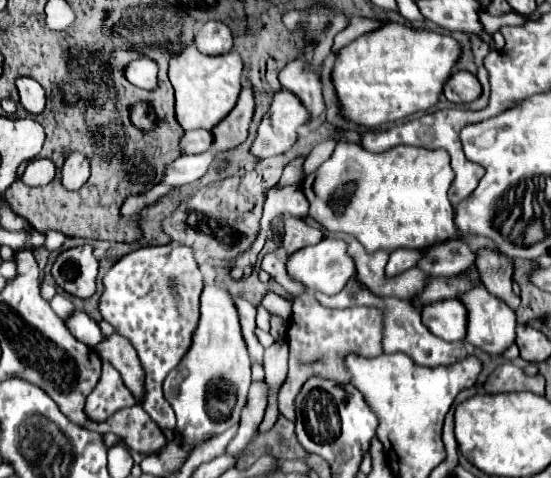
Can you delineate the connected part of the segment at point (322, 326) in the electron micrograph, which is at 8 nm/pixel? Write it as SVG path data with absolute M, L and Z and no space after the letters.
M306 292L298 298L294 298L292 316L286 330L286 340L290 346L290 358L288 358L288 376L286 384L282 384L278 394L278 408L280 414L284 414L290 422L296 420L294 412L294 398L298 396L302 384L316 376L334 380L336 384L348 384L350 372L344 366L344 360L348 354L364 356L364 358L376 358L382 354L382 330L384 330L384 316L382 310L374 306L358 306L358 308L344 308L344 310L332 310L322 306L312 292Z

